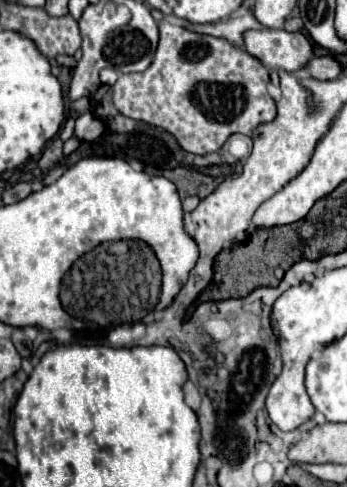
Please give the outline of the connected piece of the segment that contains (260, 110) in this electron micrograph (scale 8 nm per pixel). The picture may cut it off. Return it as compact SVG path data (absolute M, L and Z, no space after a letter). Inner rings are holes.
M167 20L159 22L159 46L151 66L139 74L121 74L119 80L113 84L113 102L115 108L135 120L159 126L171 132L183 150L191 154L209 154L219 150L231 134L245 134L251 136L253 128L261 122L271 122L277 116L277 108L273 98L267 92L269 70L257 62L257 58L245 54L245 50L231 46L223 38L215 36L201 36L193 34L177 24Z

